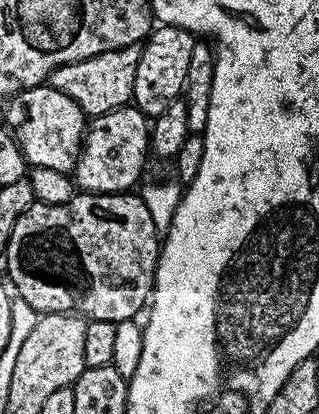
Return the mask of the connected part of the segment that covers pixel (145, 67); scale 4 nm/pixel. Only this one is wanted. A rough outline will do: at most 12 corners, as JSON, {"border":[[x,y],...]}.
{"border":[[159,24],[142,43],[133,105],[153,120],[181,97],[196,41]]}

